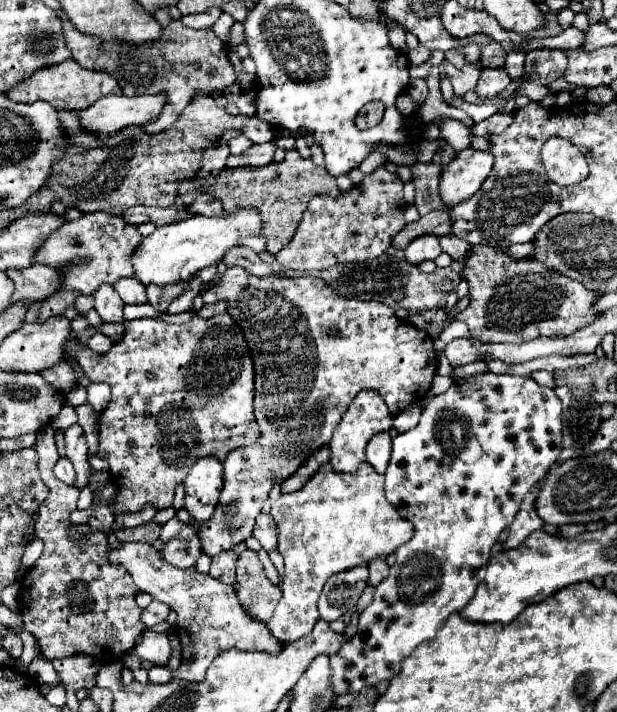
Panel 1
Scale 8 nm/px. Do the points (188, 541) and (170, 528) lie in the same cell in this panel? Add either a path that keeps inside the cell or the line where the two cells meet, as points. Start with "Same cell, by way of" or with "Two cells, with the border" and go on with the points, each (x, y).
Two cells, with the border (165, 542), (172, 539), (185, 527), (190, 527), (198, 532)

